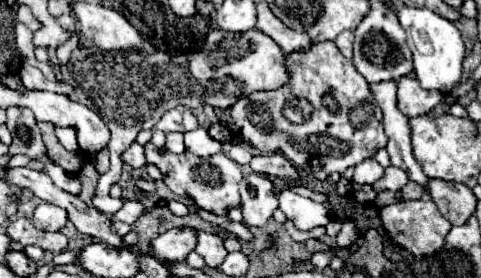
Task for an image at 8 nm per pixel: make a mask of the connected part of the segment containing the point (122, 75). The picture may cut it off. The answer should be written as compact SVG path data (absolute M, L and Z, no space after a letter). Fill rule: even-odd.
M213 29L207 33L203 39L203 45L197 51L191 53L169 53L161 51L159 47L151 47L149 51L103 51L95 45L91 47L77 47L73 49L67 65L63 67L63 77L67 83L73 85L77 101L87 105L91 111L95 111L103 123L111 131L109 139L109 155L111 155L111 167L105 175L99 177L97 183L97 195L109 195L109 187L119 181L121 177L121 153L135 141L137 133L141 129L151 129L159 123L161 115L173 107L187 107L187 109L197 109L199 105L211 105L219 109L227 109L235 105L241 97L251 95L253 91L265 91L265 89L275 89L283 87L287 83L287 71L283 71L283 51L279 45L263 35L257 29L245 31L245 33L229 33L221 29Z

